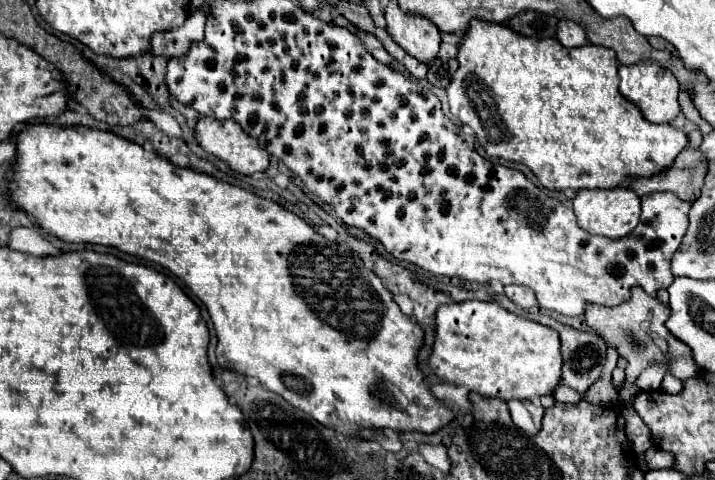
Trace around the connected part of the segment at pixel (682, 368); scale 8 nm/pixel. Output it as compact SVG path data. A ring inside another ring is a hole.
M632 287L630 291L630 299L616 305L616 307L604 307L604 305L590 305L584 309L584 321L586 325L596 331L606 343L608 347L614 347L618 351L620 357L624 357L628 361L626 365L626 387L620 391L620 409L622 409L622 417L626 421L626 437L632 445L632 449L636 453L644 453L646 449L654 447L652 439L650 439L650 431L646 431L646 427L642 425L640 417L634 417L634 407L632 407L632 399L640 393L640 389L636 387L636 379L638 375L648 369L650 365L666 365L668 373L674 375L680 381L690 379L692 375L698 373L694 355L690 351L690 347L686 347L682 341L674 339L672 333L668 333L666 329L666 321L670 317L670 307L662 305L656 297L648 295L642 287Z

